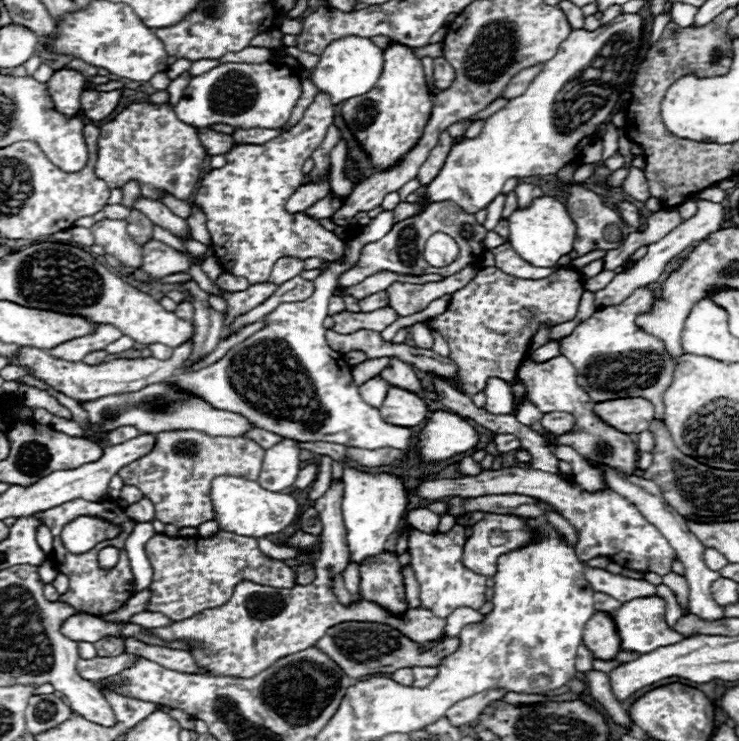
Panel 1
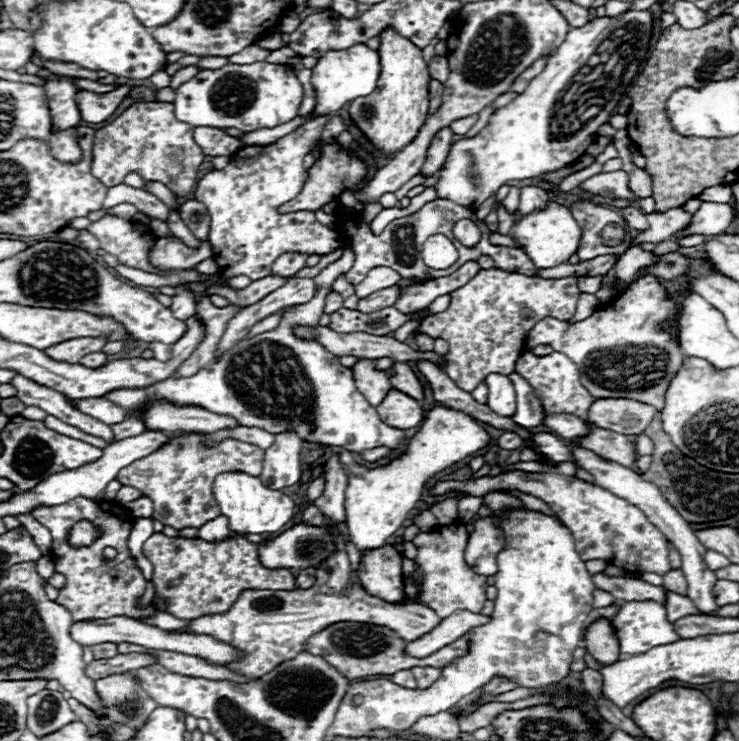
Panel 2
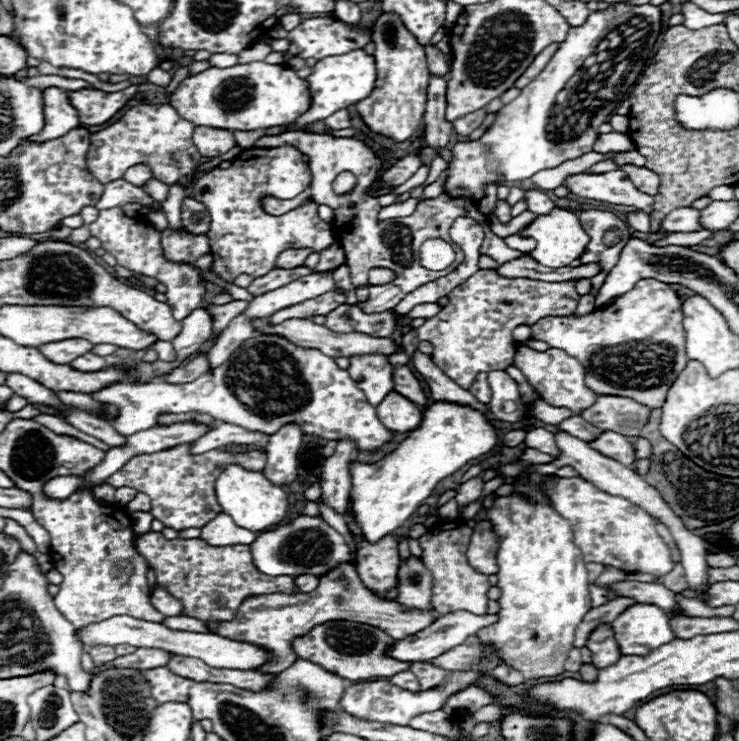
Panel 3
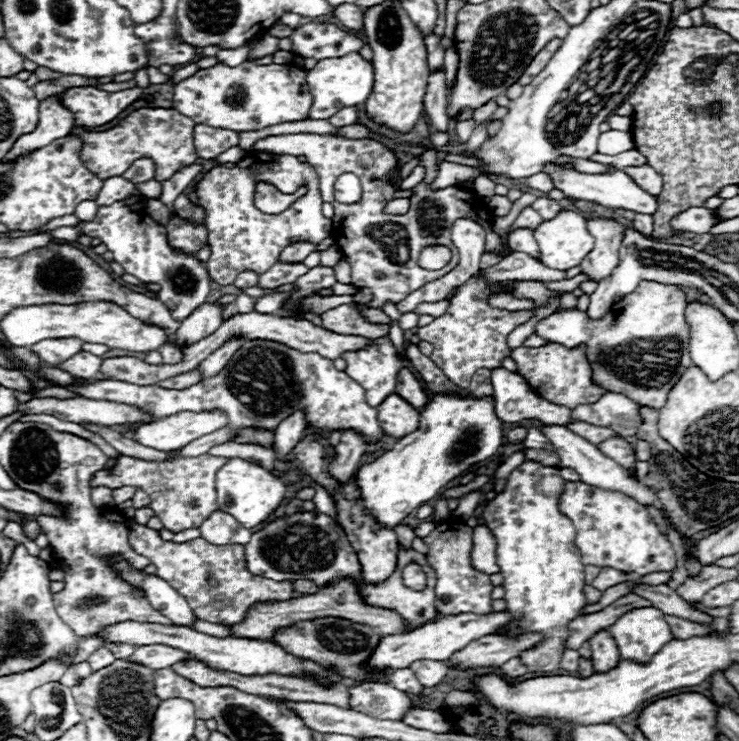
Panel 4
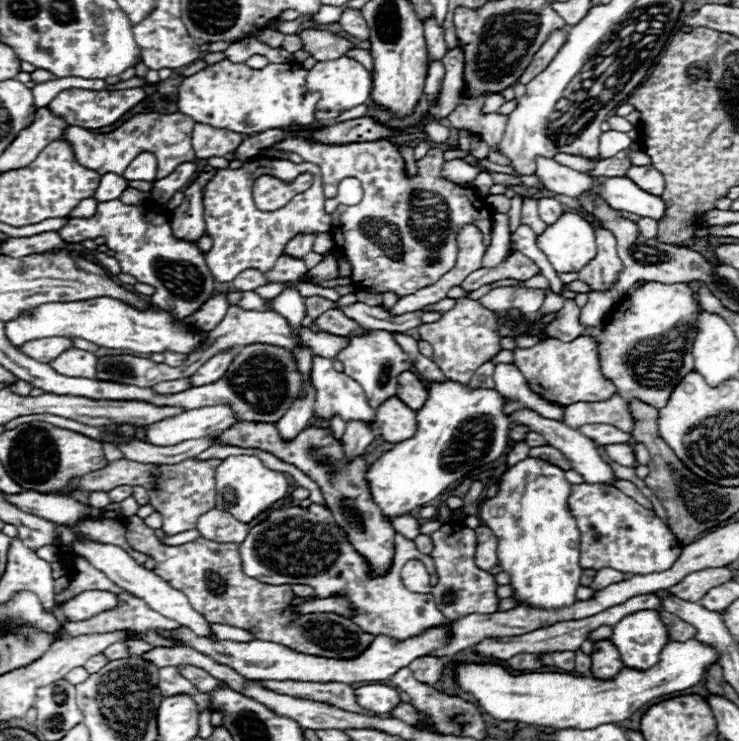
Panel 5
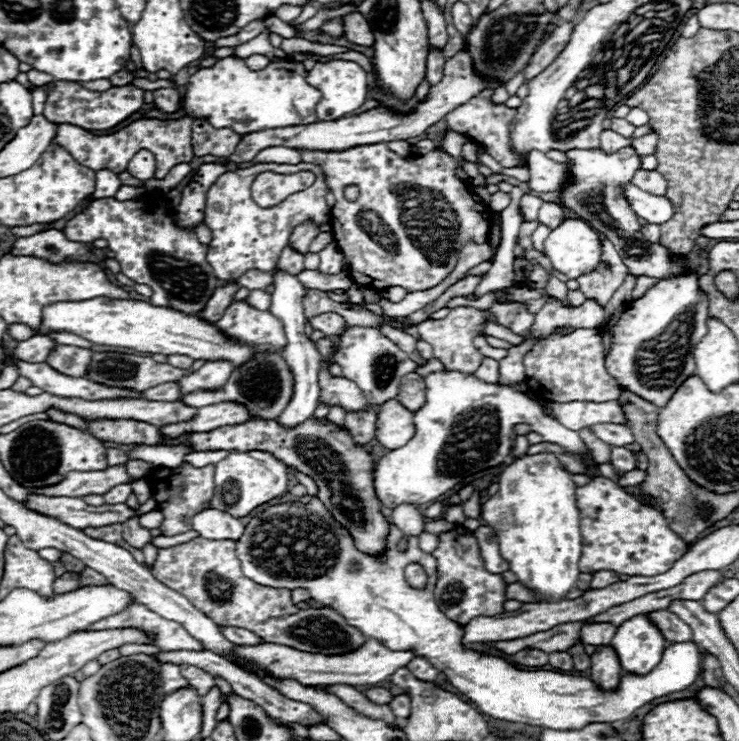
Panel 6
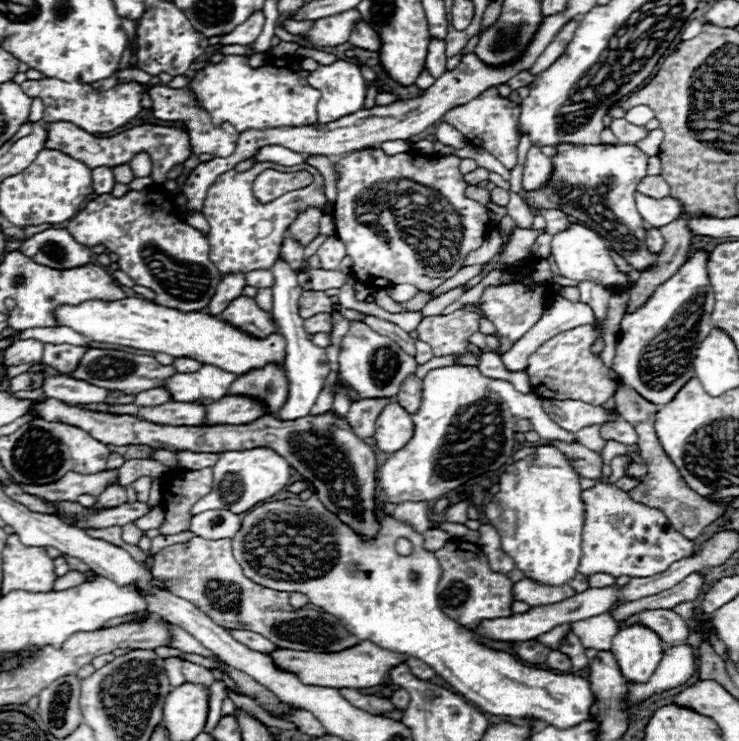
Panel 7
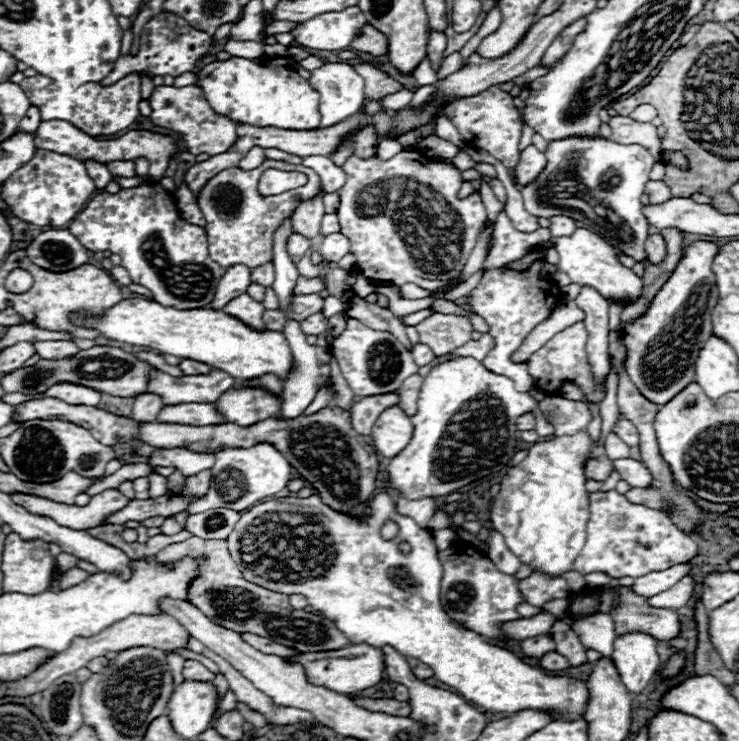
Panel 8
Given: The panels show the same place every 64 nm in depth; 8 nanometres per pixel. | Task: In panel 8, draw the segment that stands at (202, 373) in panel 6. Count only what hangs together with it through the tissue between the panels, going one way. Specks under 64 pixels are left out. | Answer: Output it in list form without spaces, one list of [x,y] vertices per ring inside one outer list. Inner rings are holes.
[[[152,368],[144,392],[158,394],[164,406],[176,406],[186,402],[216,402],[230,386],[234,386],[232,376],[218,370],[210,372],[208,376],[174,378],[162,370]]]

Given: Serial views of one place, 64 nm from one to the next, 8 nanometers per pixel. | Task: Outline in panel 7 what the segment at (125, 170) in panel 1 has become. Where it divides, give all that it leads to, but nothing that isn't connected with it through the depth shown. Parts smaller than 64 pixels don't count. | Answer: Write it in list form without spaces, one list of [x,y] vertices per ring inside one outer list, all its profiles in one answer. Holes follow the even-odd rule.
[[[56,122],[56,124],[46,124],[46,134],[48,134],[48,138],[44,142],[44,148],[60,150],[60,152],[88,164],[88,168],[96,168],[96,166],[112,168],[112,166],[130,162],[140,152],[148,152],[148,156],[152,158],[152,176],[156,182],[164,182],[170,168],[176,164],[182,164],[192,154],[186,130],[172,128],[172,126],[144,124],[144,126],[130,128],[118,136],[112,136],[112,138],[96,138],[96,136],[84,132],[82,128],[76,128],[74,124]]]

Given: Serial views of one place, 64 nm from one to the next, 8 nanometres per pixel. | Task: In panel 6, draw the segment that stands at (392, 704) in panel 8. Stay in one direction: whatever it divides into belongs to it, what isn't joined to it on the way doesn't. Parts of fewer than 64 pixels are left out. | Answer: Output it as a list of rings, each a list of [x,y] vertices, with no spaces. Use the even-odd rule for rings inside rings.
[[[328,686],[328,688],[324,688],[324,690],[336,694],[340,700],[344,700],[350,708],[358,710],[360,714],[366,714],[366,716],[370,716],[370,718],[380,718],[380,720],[386,720],[386,722],[396,722],[396,720],[398,720],[388,704],[378,706],[378,704],[370,702],[370,700],[368,700],[362,692],[358,692],[356,688],[348,688],[348,686]]]

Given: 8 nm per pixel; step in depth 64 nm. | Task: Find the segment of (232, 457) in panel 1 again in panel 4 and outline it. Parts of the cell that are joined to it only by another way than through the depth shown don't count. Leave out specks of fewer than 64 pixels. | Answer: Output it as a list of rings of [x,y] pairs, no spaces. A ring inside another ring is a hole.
[[[122,456],[110,470],[100,470],[90,478],[90,488],[106,486],[120,488],[132,486],[148,492],[150,508],[162,520],[164,528],[170,532],[182,532],[188,528],[198,528],[206,516],[216,508],[216,472],[226,464],[226,458],[216,456],[198,456],[198,458],[174,458],[166,462],[146,462],[138,458]]]

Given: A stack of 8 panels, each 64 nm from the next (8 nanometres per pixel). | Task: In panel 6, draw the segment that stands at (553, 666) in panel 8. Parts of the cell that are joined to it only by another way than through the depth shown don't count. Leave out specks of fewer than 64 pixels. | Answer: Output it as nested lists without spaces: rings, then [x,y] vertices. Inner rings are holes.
[[[552,652],[548,664],[554,666],[556,670],[562,670],[562,672],[574,668],[574,664],[572,664],[572,656],[570,656],[568,652]]]

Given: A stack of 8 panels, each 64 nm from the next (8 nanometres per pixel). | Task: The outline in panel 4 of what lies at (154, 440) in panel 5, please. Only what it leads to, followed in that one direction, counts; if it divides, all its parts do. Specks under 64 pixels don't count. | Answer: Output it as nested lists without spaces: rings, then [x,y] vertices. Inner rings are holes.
[[[222,410],[212,412],[180,412],[136,430],[134,440],[156,450],[176,450],[200,436],[228,426],[228,416]]]

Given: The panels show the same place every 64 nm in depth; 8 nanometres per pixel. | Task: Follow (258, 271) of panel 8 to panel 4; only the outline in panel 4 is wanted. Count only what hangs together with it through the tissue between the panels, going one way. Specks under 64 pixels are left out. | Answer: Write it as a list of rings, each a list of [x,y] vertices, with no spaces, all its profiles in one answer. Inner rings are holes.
[[[246,270],[246,272],[242,272],[242,274],[238,274],[238,276],[236,276],[234,286],[236,286],[236,288],[240,288],[240,290],[246,290],[246,288],[258,286],[258,278],[260,278],[260,276],[258,276],[256,272]]]

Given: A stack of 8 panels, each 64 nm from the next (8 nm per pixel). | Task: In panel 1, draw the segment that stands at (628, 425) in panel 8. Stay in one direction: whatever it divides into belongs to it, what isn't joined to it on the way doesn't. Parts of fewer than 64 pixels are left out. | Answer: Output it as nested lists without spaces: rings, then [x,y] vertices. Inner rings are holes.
[[[550,412],[550,414],[542,416],[542,426],[552,434],[562,436],[562,434],[568,434],[574,430],[576,420],[572,414],[566,414],[566,412]]]

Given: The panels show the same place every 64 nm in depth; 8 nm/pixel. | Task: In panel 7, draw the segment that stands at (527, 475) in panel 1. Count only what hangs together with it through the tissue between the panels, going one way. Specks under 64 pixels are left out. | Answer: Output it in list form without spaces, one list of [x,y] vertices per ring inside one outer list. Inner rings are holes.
[[[598,482],[594,488],[584,490],[582,496],[586,504],[586,520],[578,572],[584,576],[598,572],[610,574],[614,578],[652,576],[668,570],[672,562],[690,558],[696,550],[694,540],[686,540],[678,530],[674,530],[670,520],[660,510],[634,502],[628,492],[622,492],[612,484]]]

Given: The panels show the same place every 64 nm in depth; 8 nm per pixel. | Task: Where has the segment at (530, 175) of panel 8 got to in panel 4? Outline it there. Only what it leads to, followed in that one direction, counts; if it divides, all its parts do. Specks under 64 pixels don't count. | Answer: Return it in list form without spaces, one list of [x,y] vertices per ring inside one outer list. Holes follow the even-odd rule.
[[[544,164],[542,172],[546,176],[550,176],[552,184],[556,190],[562,190],[568,198],[578,198],[578,200],[590,200],[596,204],[602,204],[606,208],[622,208],[622,210],[630,210],[636,214],[654,214],[658,210],[658,200],[656,196],[650,196],[648,192],[644,192],[642,188],[638,188],[630,176],[626,176],[622,170],[612,172],[612,174],[582,174],[570,168],[562,168],[558,164]]]

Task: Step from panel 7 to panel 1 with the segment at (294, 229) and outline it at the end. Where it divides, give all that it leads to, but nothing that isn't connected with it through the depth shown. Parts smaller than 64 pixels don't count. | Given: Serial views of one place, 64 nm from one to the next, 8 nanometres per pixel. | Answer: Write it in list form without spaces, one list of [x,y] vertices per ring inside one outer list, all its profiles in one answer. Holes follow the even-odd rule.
[[[284,256],[284,258],[280,258],[280,260],[274,264],[270,280],[276,282],[276,284],[284,284],[286,280],[298,276],[302,270],[304,270],[304,260],[292,258],[292,256]]]

